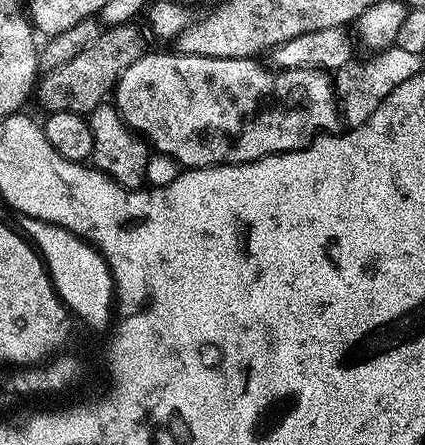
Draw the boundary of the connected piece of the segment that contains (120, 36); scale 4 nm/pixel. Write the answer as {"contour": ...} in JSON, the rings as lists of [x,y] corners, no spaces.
{"contour":[[[132,25],[107,26],[102,35],[96,37],[96,41],[88,45],[88,49],[83,49],[78,56],[72,57],[72,61],[64,61],[64,65],[49,68],[36,84],[36,99],[38,95],[38,103],[43,107],[43,112],[71,111],[77,115],[89,116],[90,112],[97,109],[100,104],[107,102],[108,96],[118,86],[118,78],[122,76],[124,69],[128,69],[132,61],[136,61],[144,54],[142,39],[133,27]]]}

